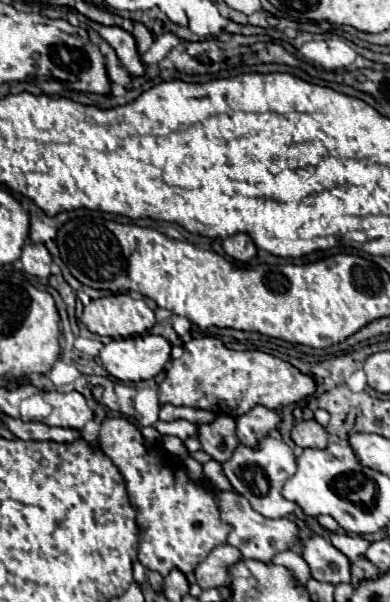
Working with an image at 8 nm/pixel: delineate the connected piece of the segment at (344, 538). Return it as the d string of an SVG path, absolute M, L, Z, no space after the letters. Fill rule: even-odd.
M331 534L331 544L341 550L349 560L357 560L367 550L369 542L361 536L349 536L349 534Z

